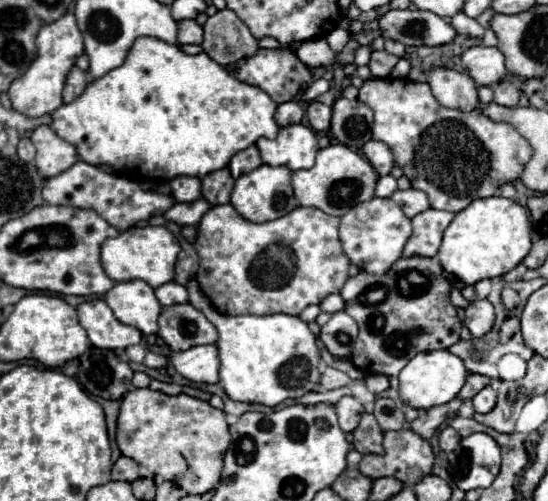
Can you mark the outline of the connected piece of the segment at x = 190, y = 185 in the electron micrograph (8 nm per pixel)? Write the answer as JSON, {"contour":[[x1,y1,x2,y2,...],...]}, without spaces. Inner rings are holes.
{"contour":[[176,176,174,180,170,180,170,188,172,188,172,198,176,202,194,202,202,196,198,178]]}

